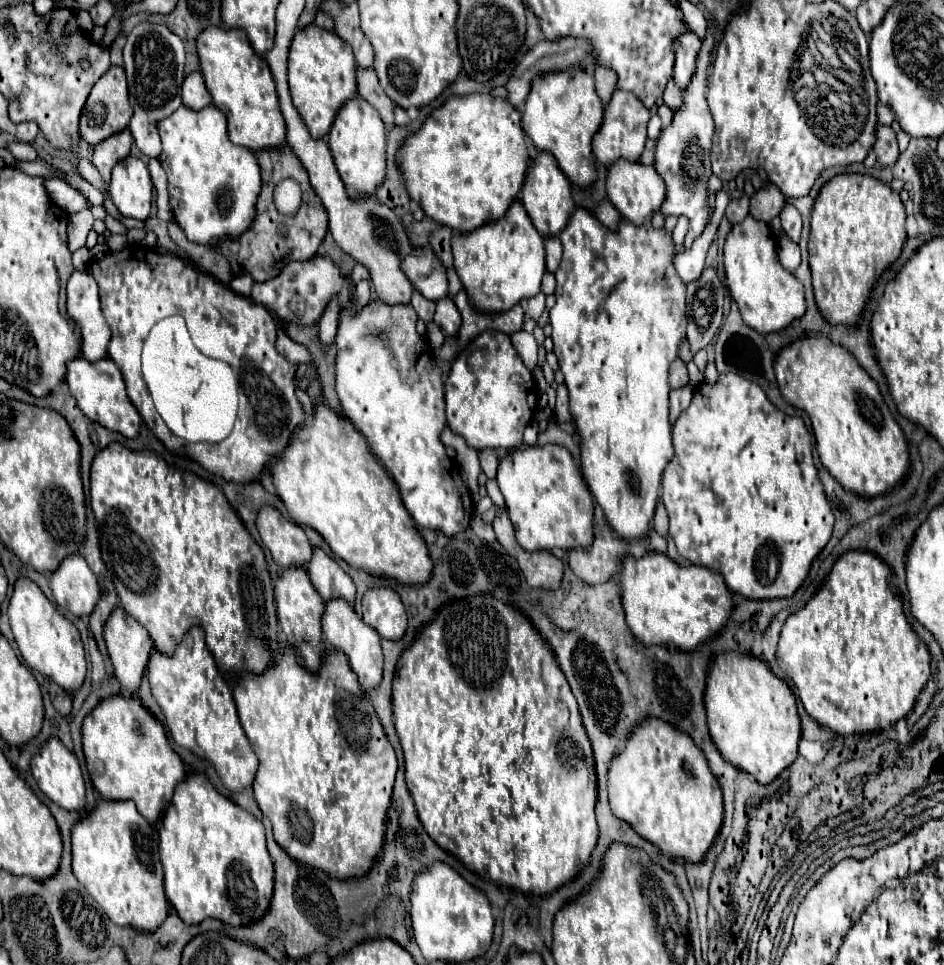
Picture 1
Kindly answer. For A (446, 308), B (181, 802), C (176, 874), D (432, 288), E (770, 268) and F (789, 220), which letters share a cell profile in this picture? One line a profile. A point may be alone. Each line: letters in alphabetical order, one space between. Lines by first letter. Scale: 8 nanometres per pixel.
A
B C
D
E
F

